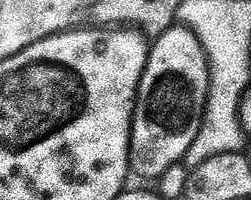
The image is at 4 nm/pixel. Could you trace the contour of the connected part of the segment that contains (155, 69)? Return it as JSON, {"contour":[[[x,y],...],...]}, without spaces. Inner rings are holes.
{"contour":[[[177,24],[166,34],[156,35],[149,59],[137,89],[137,106],[133,109],[133,131],[129,134],[129,169],[146,180],[158,180],[167,168],[180,163],[198,135],[205,119],[209,95],[209,57],[203,52],[192,30]]]}

